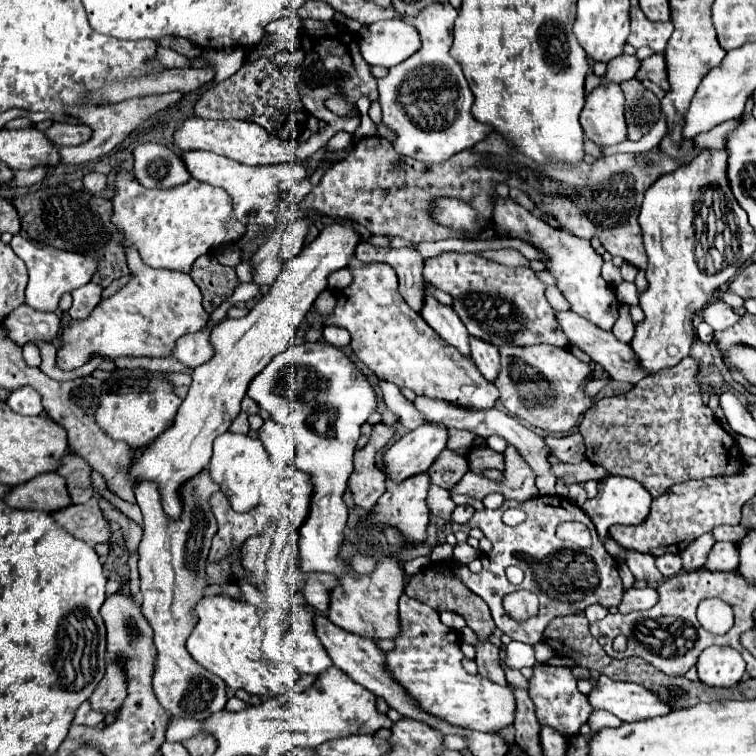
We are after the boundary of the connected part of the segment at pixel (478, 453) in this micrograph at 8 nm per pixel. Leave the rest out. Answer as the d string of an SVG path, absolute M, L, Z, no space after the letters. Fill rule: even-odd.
M487 445L473 447L467 455L467 463L469 463L469 471L473 471L475 475L483 475L487 469L499 469L499 471L505 469L503 455L491 451Z

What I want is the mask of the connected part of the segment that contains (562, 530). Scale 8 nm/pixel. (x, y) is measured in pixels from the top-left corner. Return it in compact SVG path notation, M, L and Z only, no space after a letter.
M573 521L561 523L561 527L557 527L557 537L575 544L581 550L591 547L591 533L583 523L573 523Z

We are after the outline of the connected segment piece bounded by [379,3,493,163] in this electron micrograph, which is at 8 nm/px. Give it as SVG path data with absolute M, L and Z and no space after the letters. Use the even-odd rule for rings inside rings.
M433 3L425 7L415 19L415 27L423 41L421 49L403 63L391 67L387 77L379 79L383 125L395 133L393 147L397 153L417 161L445 161L451 155L473 147L493 131L489 125L473 119L473 95L459 63L449 55L455 19L457 9L449 3Z

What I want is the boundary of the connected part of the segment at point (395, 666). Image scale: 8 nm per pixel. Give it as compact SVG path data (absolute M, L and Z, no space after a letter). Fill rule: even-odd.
M401 595L399 623L401 631L395 639L395 647L385 651L385 669L417 703L417 707L421 707L421 711L449 725L483 733L493 733L513 723L515 699L511 689L499 687L481 675L469 675L461 667L463 653L459 635L455 629L449 631L449 627L441 623L435 609L417 599Z

